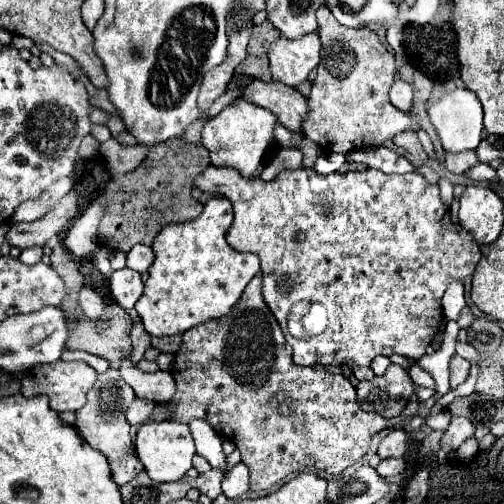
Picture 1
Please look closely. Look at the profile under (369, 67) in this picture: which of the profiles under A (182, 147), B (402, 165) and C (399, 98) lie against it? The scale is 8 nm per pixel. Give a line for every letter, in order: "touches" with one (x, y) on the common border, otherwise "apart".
A: apart
B: touches (364, 147)
C: touches (392, 103)

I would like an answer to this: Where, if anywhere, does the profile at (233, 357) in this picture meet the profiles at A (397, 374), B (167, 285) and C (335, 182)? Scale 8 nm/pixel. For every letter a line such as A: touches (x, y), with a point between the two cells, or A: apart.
A: touches (367, 410)
B: touches (228, 311)
C: touches (281, 328)

